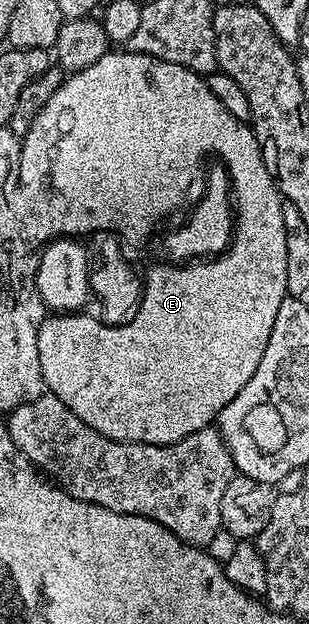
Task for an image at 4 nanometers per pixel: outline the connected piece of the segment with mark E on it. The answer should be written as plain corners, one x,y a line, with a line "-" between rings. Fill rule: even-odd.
115,49
101,57
95,67
70,72
57,93
53,93
53,97
45,101
45,109
41,109
37,117
33,117
33,125
29,125
27,132
21,136
17,203
21,208
23,226
29,229
30,238
32,235
40,245
51,243
53,237
81,243
81,250
91,262
90,274
103,283
116,282
115,287
119,292
115,299
119,303
127,299
123,292
127,283
131,287
137,286
139,282
147,286
135,316
120,327
106,327
93,316
83,315
85,313
55,313
44,318
37,333
37,357
41,357
44,388
69,409
73,409
73,413
77,413
77,417
81,417
81,421
85,421
89,429
97,429
97,433
110,435
113,441
173,445
189,437
189,433
197,433
212,426
225,405
229,405
229,401
233,401
233,397
237,397
237,393
245,389
249,377
257,373
257,365
261,365
265,345
269,345
269,333
273,333
277,309
281,309
281,301
288,298
285,285
285,221
281,221
281,209
285,200
279,194
269,169
265,169
261,149
225,147
224,157
223,151
215,145
217,135
225,135
238,120
233,117
233,113
229,113
229,109
225,109
225,105
221,105
221,101
217,101
206,78
196,71
190,71
181,65
168,64
163,59
139,55
130,49
-
179,155
183,155
187,163
195,162
195,192
184,199
179,199
-
163,218
167,218
171,227
151,227
151,219

